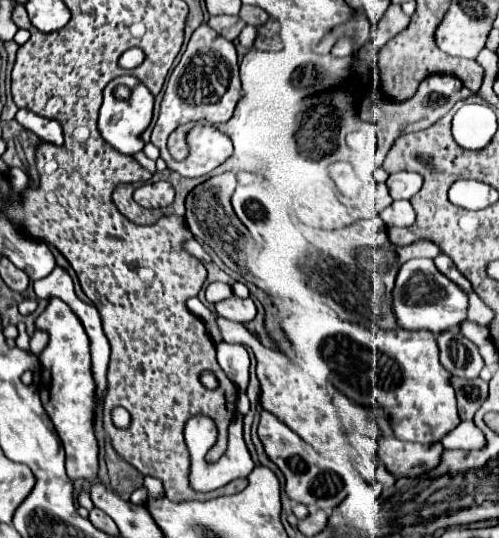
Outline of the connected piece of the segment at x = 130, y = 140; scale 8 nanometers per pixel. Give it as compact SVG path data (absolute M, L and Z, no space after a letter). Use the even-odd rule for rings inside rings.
M120 75L116 79L112 79L106 89L104 89L104 103L100 107L100 119L98 119L98 131L102 135L102 139L116 151L120 151L122 155L136 155L138 151L142 151L144 141L140 139L140 135L146 131L146 127L152 121L152 105L154 105L154 97L148 91L148 87L138 81L132 75ZM116 85L128 85L132 89L132 97L128 101L118 101L114 99L114 87Z

